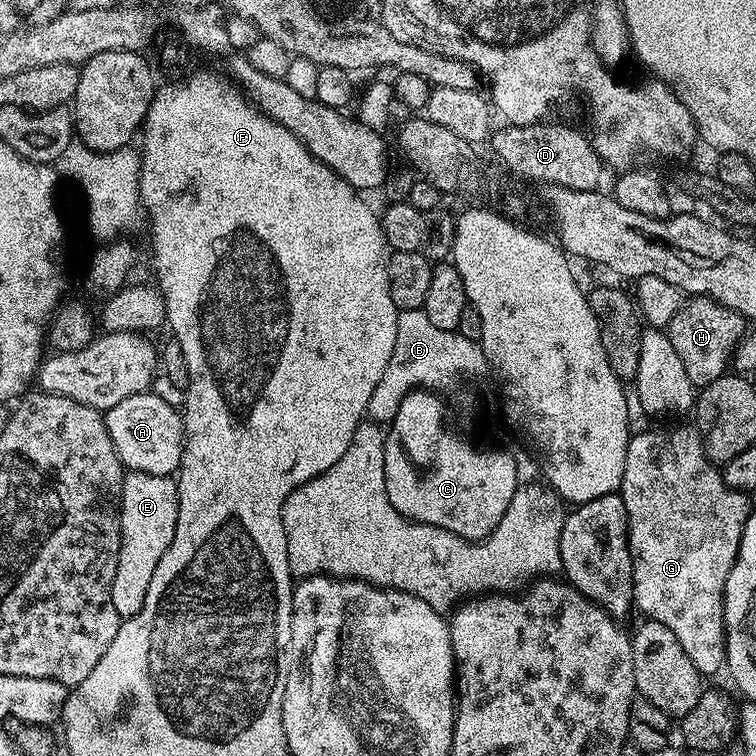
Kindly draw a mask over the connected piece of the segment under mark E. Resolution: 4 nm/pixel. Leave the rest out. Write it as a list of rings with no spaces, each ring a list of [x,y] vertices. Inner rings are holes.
[[[129,471],[124,478],[120,495],[120,553],[118,570],[114,570],[112,597],[114,610],[121,618],[138,614],[146,602],[146,590],[150,590],[150,578],[158,566],[158,558],[166,554],[174,538],[178,522],[178,494],[172,476],[159,476],[145,472]]]

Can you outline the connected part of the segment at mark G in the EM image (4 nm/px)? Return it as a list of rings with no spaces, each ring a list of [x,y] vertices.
[[[672,428],[669,432],[640,432],[631,437],[626,450],[626,466],[622,474],[620,497],[624,499],[626,514],[628,515],[628,549],[632,559],[632,599],[637,609],[641,608],[643,614],[649,620],[662,622],[662,626],[674,630],[674,638],[682,642],[682,650],[694,662],[694,666],[700,672],[701,677],[708,678],[715,674],[719,668],[726,664],[726,637],[724,634],[724,591],[726,590],[726,578],[730,578],[730,570],[736,561],[738,546],[742,542],[744,527],[748,521],[750,505],[749,497],[743,492],[736,492],[730,486],[726,486],[724,473],[717,465],[709,460],[704,453],[704,437],[699,431],[692,428]]]

